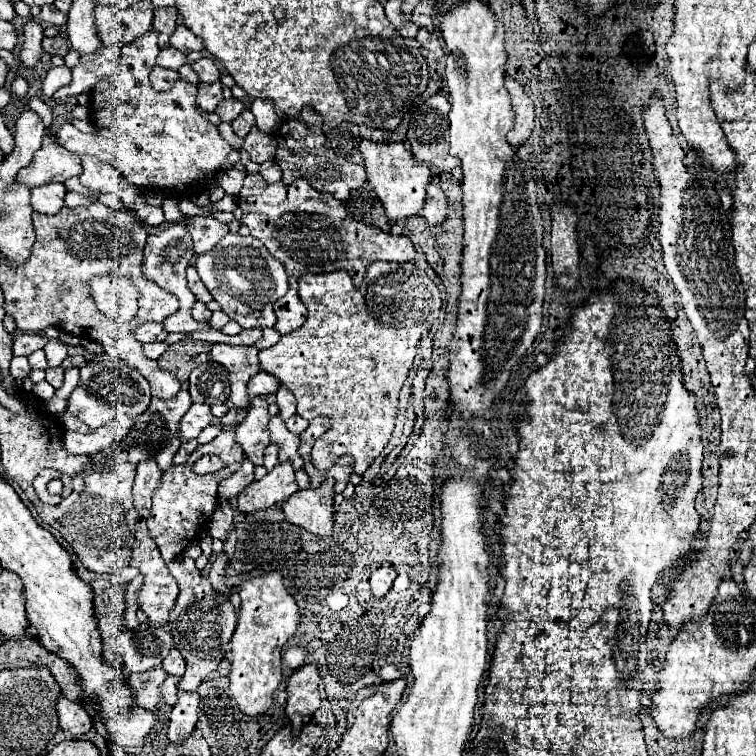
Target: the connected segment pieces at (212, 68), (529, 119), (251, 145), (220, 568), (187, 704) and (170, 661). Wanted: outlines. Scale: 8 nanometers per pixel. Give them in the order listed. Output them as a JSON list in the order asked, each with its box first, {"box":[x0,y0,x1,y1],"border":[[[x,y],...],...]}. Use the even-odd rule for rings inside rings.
[{"box":[191,57,219,83],"border":[[[201,57],[195,63],[191,63],[191,67],[193,67],[193,71],[199,75],[199,79],[203,83],[215,83],[215,81],[219,81],[219,69],[217,69],[217,65],[215,65],[213,59]]]},{"box":[505,77,535,147],"border":[[[505,77],[505,89],[509,91],[511,105],[513,105],[513,111],[515,111],[515,125],[507,133],[507,141],[513,147],[519,147],[523,141],[527,141],[527,137],[533,131],[535,107],[533,107],[533,99],[525,93],[525,87],[517,79]]]},{"box":[241,127,277,165],"border":[[[253,127],[253,129],[249,131],[249,135],[245,137],[245,143],[243,143],[241,151],[247,151],[249,159],[261,165],[261,163],[271,161],[271,159],[275,157],[277,141],[275,141],[273,135],[261,133],[257,127]]]},{"box":[209,551,227,593],"border":[[[221,551],[221,553],[217,553],[217,557],[215,557],[215,561],[211,563],[211,569],[209,569],[209,581],[211,581],[211,585],[213,585],[219,593],[225,593],[225,591],[227,591],[227,587],[225,587],[225,583],[223,583],[225,565],[227,565],[227,553]]]},{"box":[167,691,199,743],"border":[[[177,691],[177,697],[179,701],[171,711],[169,733],[167,733],[171,743],[185,741],[195,729],[199,717],[199,695],[195,691]]]},{"box":[161,649,185,675],"border":[[[171,649],[161,665],[163,665],[163,671],[169,675],[183,675],[185,673],[185,661],[177,649]]]}]

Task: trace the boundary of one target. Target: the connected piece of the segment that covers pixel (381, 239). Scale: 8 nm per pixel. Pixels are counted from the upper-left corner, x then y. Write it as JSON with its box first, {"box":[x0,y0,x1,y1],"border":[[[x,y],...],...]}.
{"box":[237,173,415,335],"border":[[[247,173],[243,189],[237,197],[237,205],[243,211],[241,221],[249,227],[251,235],[257,237],[277,261],[285,265],[289,275],[289,291],[285,297],[273,303],[277,313],[275,329],[285,335],[301,327],[307,319],[307,309],[297,295],[297,277],[301,273],[329,273],[345,269],[353,283],[359,285],[365,267],[373,261],[413,261],[415,249],[409,237],[391,235],[375,225],[365,225],[347,217],[345,207],[329,193],[317,193],[313,187],[307,187],[305,179],[297,179],[291,185],[267,183],[261,173]]]}

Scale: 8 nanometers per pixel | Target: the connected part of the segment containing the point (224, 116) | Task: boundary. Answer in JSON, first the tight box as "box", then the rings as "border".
{"box":[215,99,245,123],"border":[[[223,99],[223,101],[215,107],[215,113],[221,117],[221,121],[231,123],[243,109],[245,109],[245,107],[243,107],[241,101],[237,101],[237,99]]]}

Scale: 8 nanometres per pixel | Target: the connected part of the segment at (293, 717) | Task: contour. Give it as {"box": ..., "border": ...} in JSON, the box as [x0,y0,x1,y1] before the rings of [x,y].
{"box":[287,665,323,731],"border":[[[303,665],[287,681],[287,718],[293,723],[293,731],[301,731],[311,721],[317,705],[323,703],[323,679],[315,665]]]}

